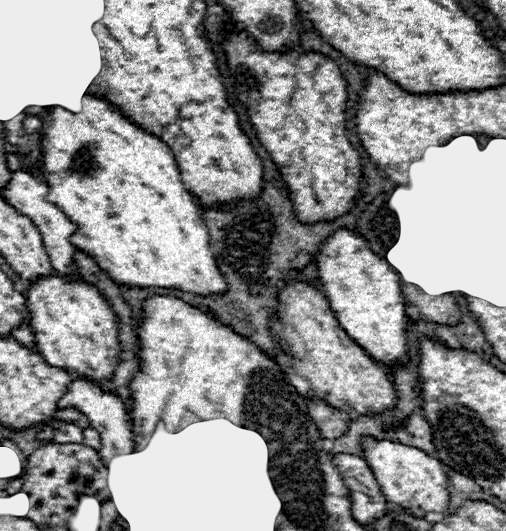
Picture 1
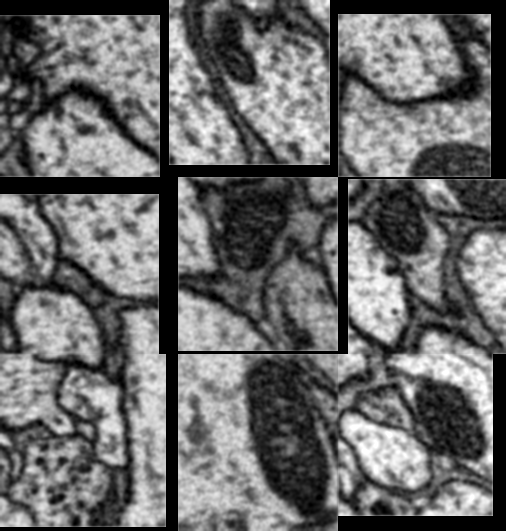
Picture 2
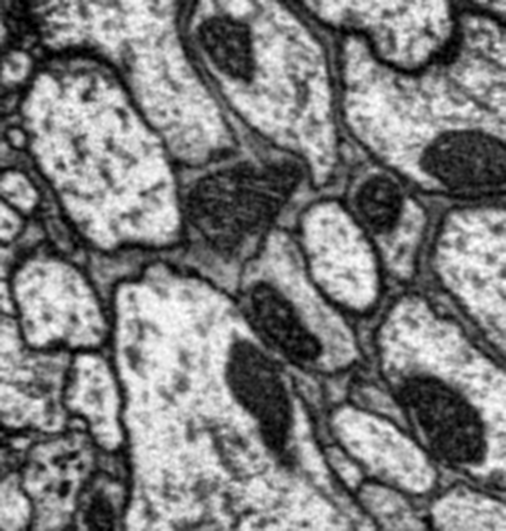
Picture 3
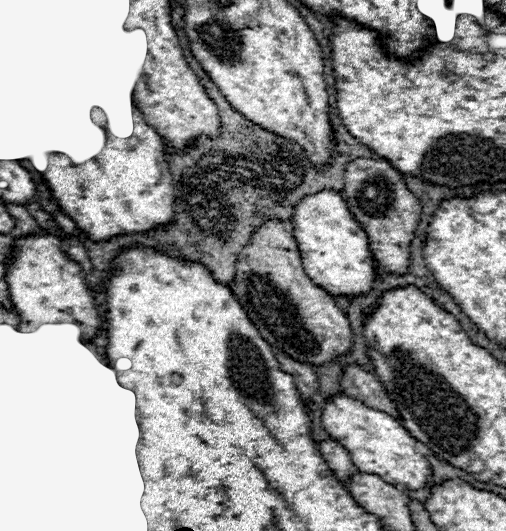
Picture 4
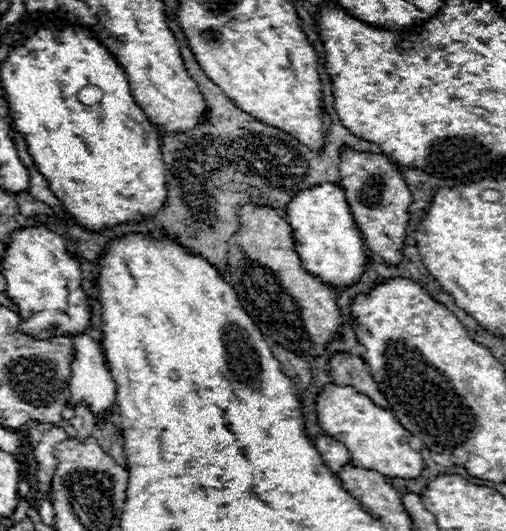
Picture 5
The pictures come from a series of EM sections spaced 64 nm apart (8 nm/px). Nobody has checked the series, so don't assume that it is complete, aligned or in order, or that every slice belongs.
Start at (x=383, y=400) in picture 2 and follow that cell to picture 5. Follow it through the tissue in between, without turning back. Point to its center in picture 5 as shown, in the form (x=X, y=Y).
(x=349, y=370)

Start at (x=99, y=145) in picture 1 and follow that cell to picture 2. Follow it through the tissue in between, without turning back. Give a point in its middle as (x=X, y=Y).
(x=107, y=200)

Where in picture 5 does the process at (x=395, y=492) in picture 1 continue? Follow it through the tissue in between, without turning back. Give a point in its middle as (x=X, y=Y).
(x=376, y=441)

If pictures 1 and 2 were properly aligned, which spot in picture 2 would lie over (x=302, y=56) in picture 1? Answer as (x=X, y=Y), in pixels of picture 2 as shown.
(x=294, y=44)

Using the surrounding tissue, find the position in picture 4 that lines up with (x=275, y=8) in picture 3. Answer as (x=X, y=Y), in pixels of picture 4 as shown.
(x=275, y=8)

